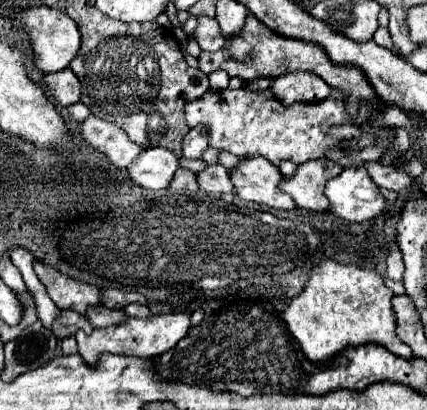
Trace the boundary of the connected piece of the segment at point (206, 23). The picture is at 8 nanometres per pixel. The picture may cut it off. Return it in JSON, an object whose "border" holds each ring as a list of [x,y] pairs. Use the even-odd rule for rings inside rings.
{"border":[[[199,16],[197,18],[197,28],[193,32],[193,38],[197,40],[201,50],[205,50],[205,52],[221,50],[223,44],[225,44],[221,28],[217,26],[217,20],[215,18],[207,18],[207,16]]]}

